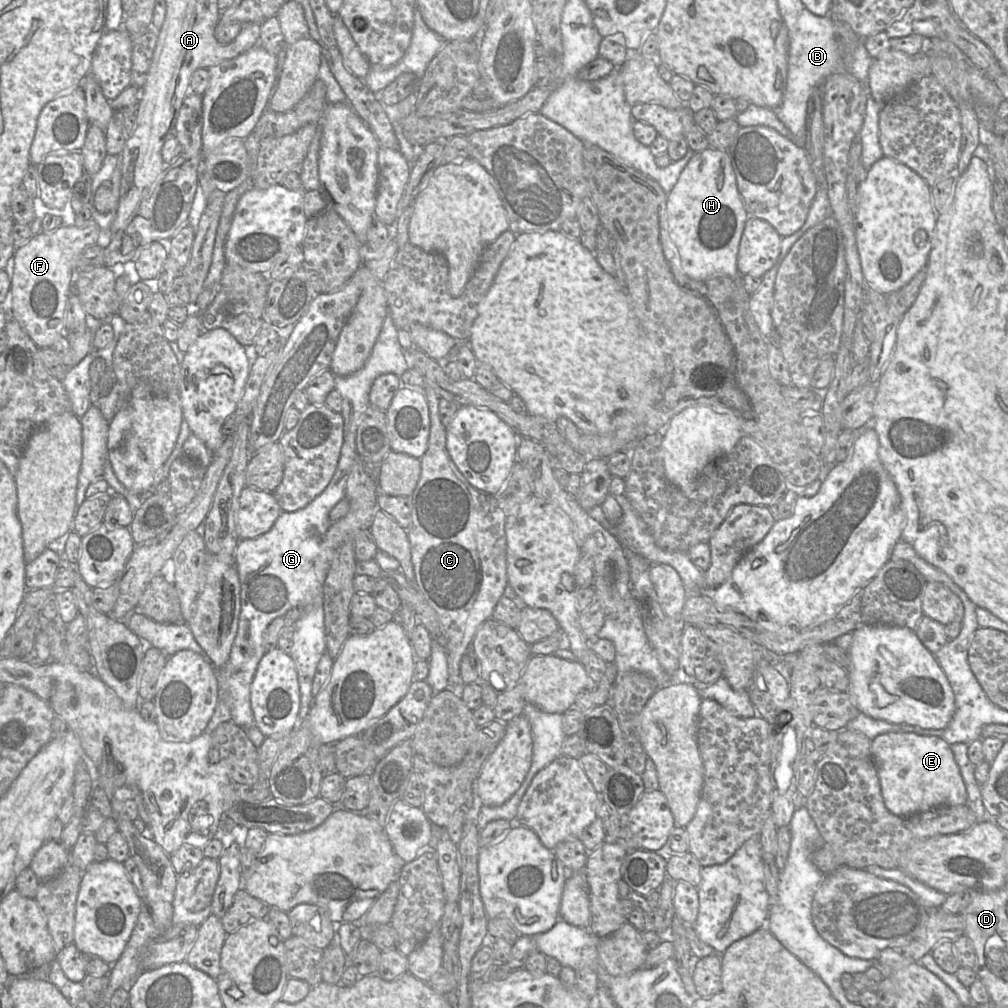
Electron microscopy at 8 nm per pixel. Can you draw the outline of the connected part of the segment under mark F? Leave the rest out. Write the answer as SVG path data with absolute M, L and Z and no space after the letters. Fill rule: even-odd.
M89 219L83 227L63 226L51 232L33 235L22 247L14 252L14 273L11 280L9 307L12 315L27 332L39 348L50 348L65 332L65 308L69 295L72 293L75 277L75 262L80 253L88 246L96 244L102 238L98 224Z

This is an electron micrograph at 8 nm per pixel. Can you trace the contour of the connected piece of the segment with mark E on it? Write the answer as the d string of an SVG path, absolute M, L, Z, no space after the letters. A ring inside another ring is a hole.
M907 732L880 734L871 741L871 753L876 764L881 793L886 808L894 815L908 817L941 806L961 806L968 803L968 795L951 746L937 736Z

